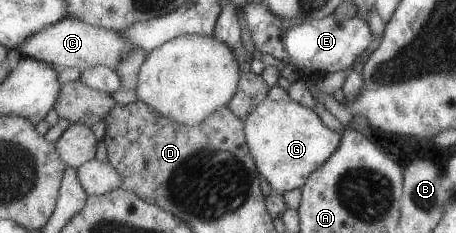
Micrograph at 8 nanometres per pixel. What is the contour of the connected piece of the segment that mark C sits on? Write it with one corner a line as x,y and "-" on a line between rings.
65,17
61,22
57,22
53,26
47,26
41,32
23,40
23,44
19,46
18,51
21,56
46,62
54,69
58,69
59,72
69,67
79,68
83,71
94,66
107,66
107,68
117,72
117,66
119,66
121,58
133,48
139,48
139,46
133,46
125,36
121,36
121,31
97,28
85,24
77,18

